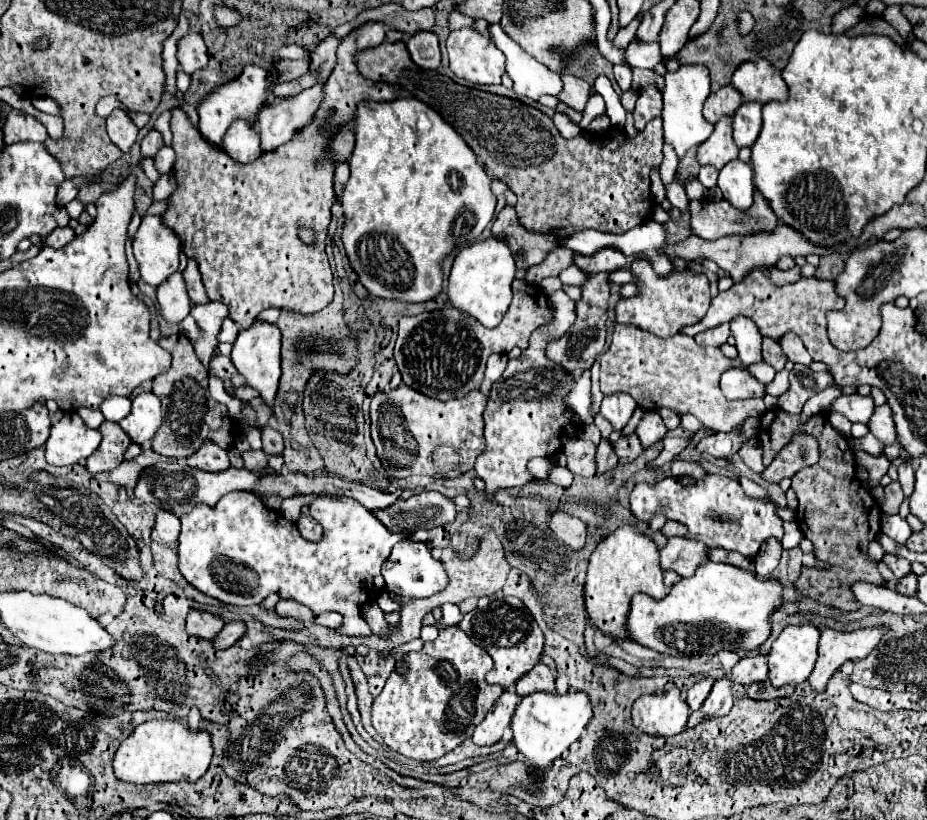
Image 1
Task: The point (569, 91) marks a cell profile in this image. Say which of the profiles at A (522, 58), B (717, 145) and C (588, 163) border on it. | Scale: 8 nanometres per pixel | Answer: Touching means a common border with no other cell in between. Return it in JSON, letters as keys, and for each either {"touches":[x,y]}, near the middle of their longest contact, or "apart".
{"A":{"touches":[562,85]},"B":"apart","C":"apart"}

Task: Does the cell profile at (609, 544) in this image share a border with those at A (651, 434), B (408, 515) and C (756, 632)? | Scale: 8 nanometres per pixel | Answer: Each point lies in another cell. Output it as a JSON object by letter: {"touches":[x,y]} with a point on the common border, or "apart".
{"A":"apart","B":"apart","C":{"touches":[630,608]}}

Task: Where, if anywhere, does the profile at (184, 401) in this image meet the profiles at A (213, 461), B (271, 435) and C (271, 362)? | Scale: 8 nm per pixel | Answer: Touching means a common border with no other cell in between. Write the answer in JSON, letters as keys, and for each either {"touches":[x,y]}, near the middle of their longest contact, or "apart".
{"A":{"touches":[202,446]},"B":"apart","C":"apart"}

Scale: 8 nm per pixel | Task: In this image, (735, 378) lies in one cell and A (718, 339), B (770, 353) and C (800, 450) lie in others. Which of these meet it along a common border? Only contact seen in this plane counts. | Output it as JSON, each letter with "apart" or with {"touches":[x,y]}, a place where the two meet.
{"A":"apart","B":"apart","C":"apart"}

